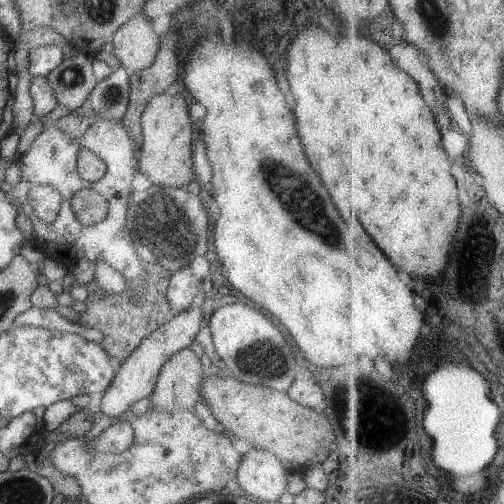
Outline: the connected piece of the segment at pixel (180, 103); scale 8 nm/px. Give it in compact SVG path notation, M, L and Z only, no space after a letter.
M179 93L173 96L157 94L153 96L141 115L142 143L138 154L138 170L151 181L161 187L185 186L195 176L191 162L191 121L188 105Z

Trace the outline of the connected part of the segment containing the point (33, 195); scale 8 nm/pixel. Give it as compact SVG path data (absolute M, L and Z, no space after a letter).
M35 185L27 191L27 202L41 222L51 224L59 212L62 198L52 185Z

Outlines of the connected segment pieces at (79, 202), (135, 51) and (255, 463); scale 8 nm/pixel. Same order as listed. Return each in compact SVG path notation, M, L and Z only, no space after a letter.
M82 189L75 192L70 199L70 206L81 226L98 224L107 216L107 203L98 193L90 189Z
M139 13L112 34L111 54L129 74L137 72L154 61L159 40L159 36L151 29L151 20Z
M251 449L242 456L236 471L236 482L239 493L261 503L275 502L288 490L286 482L287 470L273 454L266 451Z

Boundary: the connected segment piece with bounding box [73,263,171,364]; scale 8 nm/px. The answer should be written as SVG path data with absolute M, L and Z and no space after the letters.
M156 263L145 266L144 288L139 293L124 290L120 294L102 292L92 280L85 286L87 299L84 302L85 312L78 314L78 320L73 321L80 326L98 331L103 340L100 346L109 358L116 358L119 364L141 343L145 336L164 324L170 316L170 307L166 300L166 291L170 272Z

